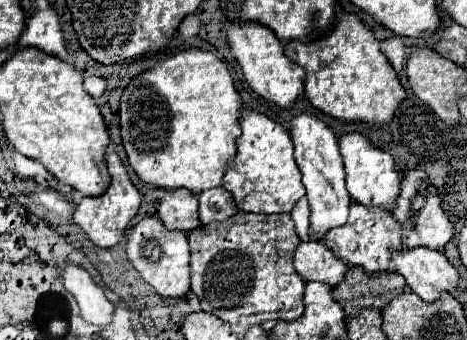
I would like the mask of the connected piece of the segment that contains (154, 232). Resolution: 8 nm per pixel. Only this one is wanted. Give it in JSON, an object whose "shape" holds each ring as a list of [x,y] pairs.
{"shape":[[[156,215],[144,217],[130,231],[126,251],[134,269],[156,289],[158,295],[184,297],[190,291],[190,247],[188,247],[186,233],[166,231],[166,227]]]}

